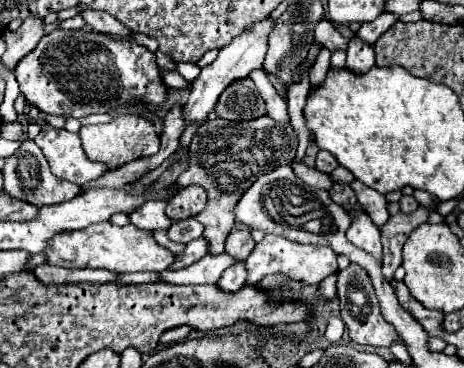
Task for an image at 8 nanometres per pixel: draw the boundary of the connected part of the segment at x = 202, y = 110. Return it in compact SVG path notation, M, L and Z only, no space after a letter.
M265 18L263 22L259 24L253 24L251 30L243 32L243 36L237 36L227 48L221 48L219 50L219 56L213 64L205 66L199 74L199 78L191 84L191 94L189 94L189 100L187 104L183 106L183 118L185 118L185 124L203 124L207 122L207 116L209 112L213 112L221 92L235 80L239 78L247 78L251 70L255 68L261 68L263 66L263 60L265 60L265 52L267 52L267 36L273 28L273 20Z

